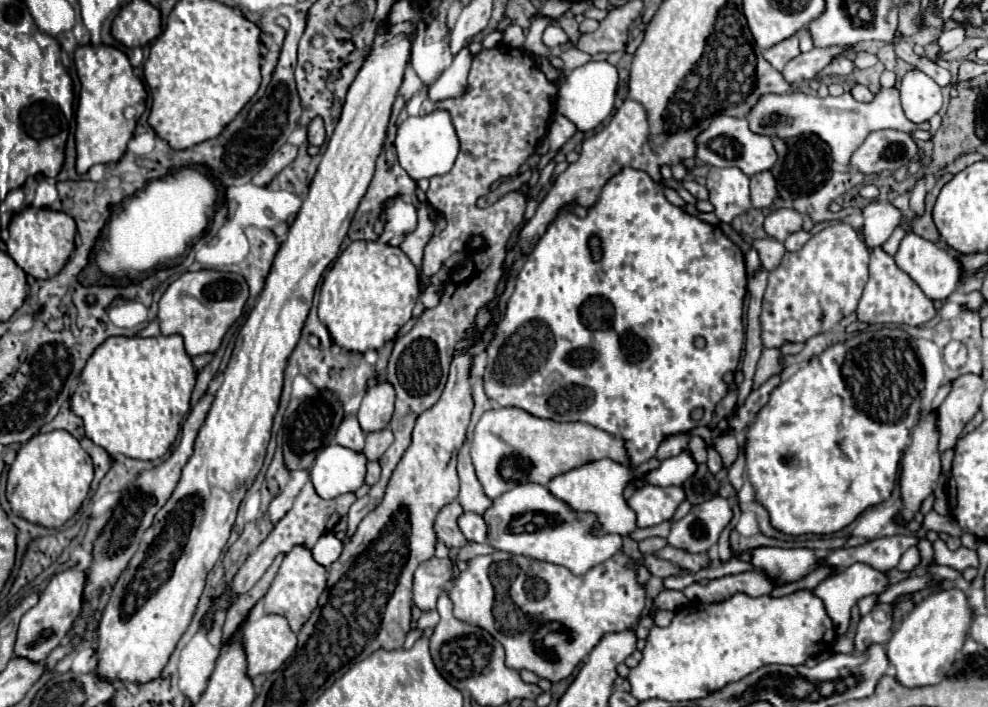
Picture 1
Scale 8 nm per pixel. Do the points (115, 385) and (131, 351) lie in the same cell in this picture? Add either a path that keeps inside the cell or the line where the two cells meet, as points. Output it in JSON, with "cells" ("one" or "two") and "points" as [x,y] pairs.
{"cells":"one","points":[[106,383],[105,366],[125,364]]}

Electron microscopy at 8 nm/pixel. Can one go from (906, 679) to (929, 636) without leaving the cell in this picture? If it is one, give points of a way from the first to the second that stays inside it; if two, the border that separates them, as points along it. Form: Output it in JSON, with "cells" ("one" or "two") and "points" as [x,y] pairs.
{"cells":"one","points":[[904,672]]}

